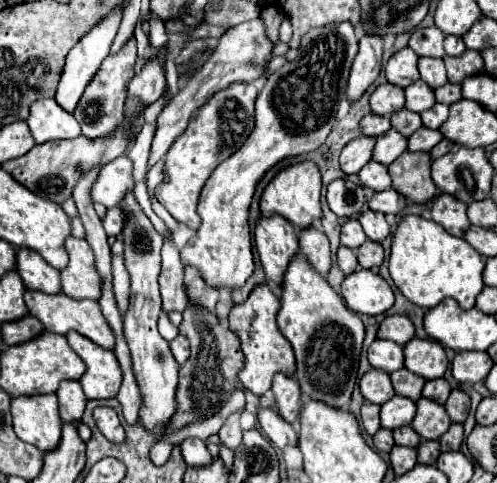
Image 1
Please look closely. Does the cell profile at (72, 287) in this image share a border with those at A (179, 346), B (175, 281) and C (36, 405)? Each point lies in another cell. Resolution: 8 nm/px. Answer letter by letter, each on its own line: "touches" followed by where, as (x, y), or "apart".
A: apart
B: apart
C: apart

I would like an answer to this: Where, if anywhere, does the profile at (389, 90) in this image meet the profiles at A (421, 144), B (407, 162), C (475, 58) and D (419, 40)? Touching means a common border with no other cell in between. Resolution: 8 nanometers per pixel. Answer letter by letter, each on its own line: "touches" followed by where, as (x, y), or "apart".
A: apart
B: apart
C: apart
D: apart

